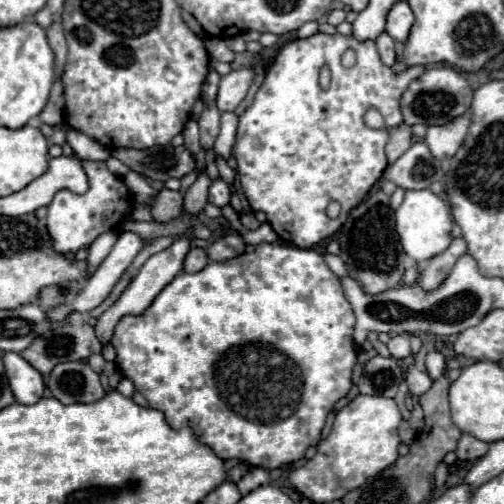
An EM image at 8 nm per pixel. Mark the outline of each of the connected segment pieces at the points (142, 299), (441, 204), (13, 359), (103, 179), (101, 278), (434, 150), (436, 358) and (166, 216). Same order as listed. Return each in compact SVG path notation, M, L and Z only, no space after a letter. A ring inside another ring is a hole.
M179 238L179 240L175 240L169 248L165 248L165 250L161 250L161 252L153 254L153 256L141 266L139 274L131 280L131 284L125 288L125 292L119 296L119 300L117 300L109 310L105 310L105 312L97 318L95 334L97 334L97 338L101 340L101 344L107 344L107 342L111 340L113 328L115 328L115 324L119 322L121 316L125 316L125 314L135 314L135 316L137 316L137 314L145 312L145 310L151 306L153 298L183 270L183 260L185 260L189 248L191 248L189 240L187 240L187 238Z
M407 190L403 204L395 210L395 228L401 238L401 246L407 256L411 256L415 262L429 260L443 250L449 248L449 242L453 240L451 236L451 208L449 204L435 192L431 190Z
M5 352L3 362L15 400L19 404L35 404L45 388L41 374L17 352Z
M81 160L81 166L89 178L89 190L85 194L75 194L71 190L59 190L51 204L47 206L47 232L53 240L53 248L61 254L75 254L81 246L91 244L99 234L113 230L129 210L131 194L123 180L115 174L111 174L105 166L105 162L93 162L93 160Z
M123 232L119 236L117 244L113 246L111 254L101 262L101 266L95 270L95 274L87 280L85 288L73 300L45 312L49 322L59 322L73 310L87 314L91 308L99 306L109 296L115 282L121 278L121 274L127 270L127 266L133 262L133 258L137 256L137 252L141 248L143 248L143 242L139 240L137 234Z
M467 110L465 114L461 114L461 118L453 118L449 126L429 126L425 144L431 148L431 154L439 160L451 158L459 150L469 130L469 122L471 122L471 112Z
M433 350L427 354L425 358L425 368L427 368L427 374L431 376L431 380L437 380L443 372L445 372L445 358L441 352Z
M161 188L157 192L157 196L151 200L151 214L157 220L167 222L167 220L171 220L171 218L181 214L181 206L183 206L181 192L173 192L173 190Z

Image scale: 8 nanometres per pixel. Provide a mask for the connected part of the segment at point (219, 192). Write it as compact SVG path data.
M217 178L211 182L211 188L209 188L209 202L215 204L215 206L225 206L229 204L229 198L231 198L231 192L229 192L229 186L223 178Z

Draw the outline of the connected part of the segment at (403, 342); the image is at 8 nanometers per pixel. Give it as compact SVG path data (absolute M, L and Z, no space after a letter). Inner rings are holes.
M403 334L391 338L391 340L387 342L387 348L389 348L391 356L395 356L395 358L407 358L407 356L411 356L409 340L407 340L407 336L403 336Z

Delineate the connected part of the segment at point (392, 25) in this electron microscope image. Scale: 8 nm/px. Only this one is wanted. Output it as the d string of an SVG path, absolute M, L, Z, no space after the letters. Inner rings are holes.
M397 2L387 16L387 34L397 42L405 42L411 26L413 26L413 12L409 4Z

